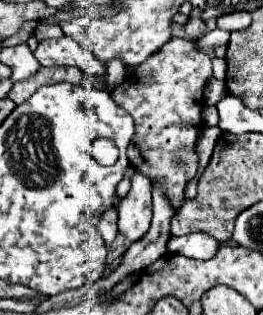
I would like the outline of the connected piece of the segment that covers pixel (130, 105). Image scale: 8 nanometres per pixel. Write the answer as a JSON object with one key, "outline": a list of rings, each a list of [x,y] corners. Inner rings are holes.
{"outline":[[[171,39],[163,45],[155,55],[151,55],[145,63],[137,67],[135,73],[129,73],[127,79],[111,91],[113,101],[123,107],[135,121],[135,135],[131,143],[139,149],[139,161],[143,161],[145,167],[137,167],[143,171],[151,181],[159,181],[163,189],[167,191],[167,197],[173,205],[179,205],[183,201],[183,187],[197,171],[197,155],[195,155],[195,143],[199,137],[199,131],[203,129],[201,109],[203,109],[203,87],[207,79],[211,77],[211,59],[195,49],[193,41],[187,39]],[[175,159],[183,161],[183,169],[177,169]]]}

